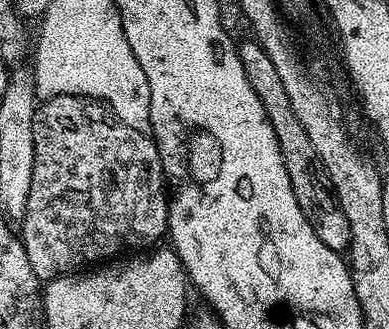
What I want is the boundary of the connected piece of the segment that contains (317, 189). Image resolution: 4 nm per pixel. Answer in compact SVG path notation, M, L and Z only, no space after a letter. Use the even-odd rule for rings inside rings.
M253 38L241 41L238 44L238 53L240 66L244 66L244 74L248 82L252 82L252 90L256 90L256 98L260 98L264 114L268 114L268 122L272 122L272 134L276 134L280 158L284 158L284 170L288 170L288 182L292 182L292 194L296 194L296 202L300 202L300 210L304 210L308 226L312 226L316 238L320 238L320 242L324 242L328 250L345 253L352 238L352 230L348 230L348 218L344 218L344 210L340 210L340 202L334 197L322 159L308 139L308 130L300 126L300 118L296 118L292 110L292 102L284 91L284 82L276 71L276 66L272 66L272 58L268 58L268 54Z

